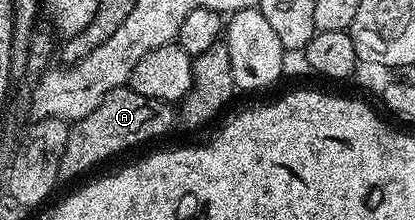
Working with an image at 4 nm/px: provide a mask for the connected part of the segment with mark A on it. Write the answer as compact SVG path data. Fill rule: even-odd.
M129 85L113 89L103 98L101 105L89 113L89 117L74 120L70 124L71 132L61 157L59 174L64 180L71 179L113 158L126 147L135 147L138 143L147 143L150 139L169 134L174 123L177 123L177 111L172 104L153 97L141 97L141 93Z

